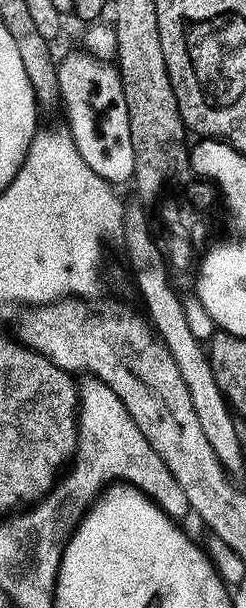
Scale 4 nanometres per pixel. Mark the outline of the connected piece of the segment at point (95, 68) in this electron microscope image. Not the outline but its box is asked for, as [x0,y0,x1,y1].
[57,51,133,186]

